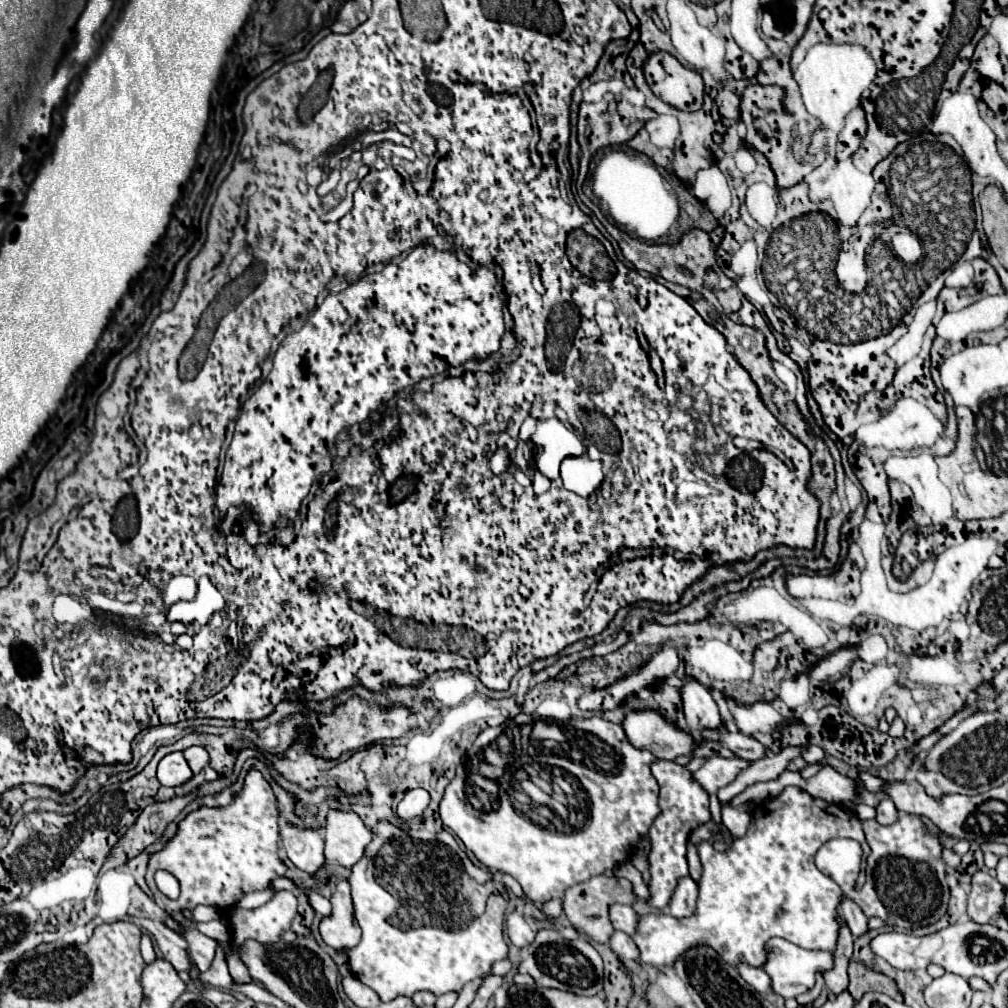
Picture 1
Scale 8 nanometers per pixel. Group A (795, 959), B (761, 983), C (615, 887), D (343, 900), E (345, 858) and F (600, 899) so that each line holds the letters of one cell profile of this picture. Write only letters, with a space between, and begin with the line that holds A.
A
B
C F
D
E

